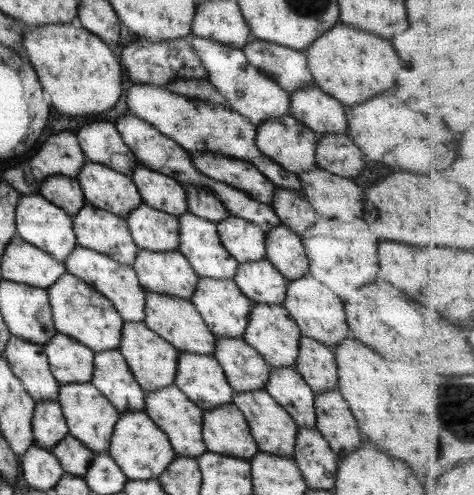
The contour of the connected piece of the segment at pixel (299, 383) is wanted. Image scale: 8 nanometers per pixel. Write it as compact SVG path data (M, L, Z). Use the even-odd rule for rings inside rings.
M271 367L263 390L287 412L298 428L315 428L315 394L294 367Z

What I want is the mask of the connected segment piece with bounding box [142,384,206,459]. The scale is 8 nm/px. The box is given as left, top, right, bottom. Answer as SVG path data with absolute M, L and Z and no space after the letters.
M174 384L153 392L145 392L142 411L167 435L176 455L195 459L206 451L202 441L202 410Z

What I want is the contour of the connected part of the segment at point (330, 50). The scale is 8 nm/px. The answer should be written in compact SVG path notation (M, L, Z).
M349 26L330 28L307 46L304 55L313 85L337 100L337 103L348 107L389 90L395 84L395 72L399 68L399 60L387 40Z

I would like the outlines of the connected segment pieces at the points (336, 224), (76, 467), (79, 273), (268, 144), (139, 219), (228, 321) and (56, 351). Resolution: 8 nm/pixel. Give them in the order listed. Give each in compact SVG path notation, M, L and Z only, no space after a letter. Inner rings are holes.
M316 215L317 220L300 239L308 260L308 274L326 286L341 301L345 300L352 290L357 290L375 280L377 274L377 244L389 242L373 236L363 218L353 222L353 244L351 244L351 224L336 218L325 218ZM351 246L353 246L353 264L351 264ZM367 246L367 252L361 250Z
M69 434L53 446L50 451L58 460L64 473L79 477L83 477L87 472L95 455Z
M76 245L64 260L64 267L69 274L76 276L92 289L100 292L114 306L123 323L141 323L145 316L145 291L138 283L137 275L131 266L119 264L116 260Z
M290 114L279 118L268 118L257 125L254 143L255 148L263 156L271 158L275 164L278 164L287 172L294 173L296 176L317 167L315 160L317 136L312 134L304 124L295 120Z
M141 203L125 217L125 221L138 249L169 252L178 248L176 217Z
M200 277L190 303L216 338L242 338L248 323L248 313L253 307L253 302L241 294L232 280Z
M58 332L42 347L49 370L59 385L90 382L94 352L89 348Z

